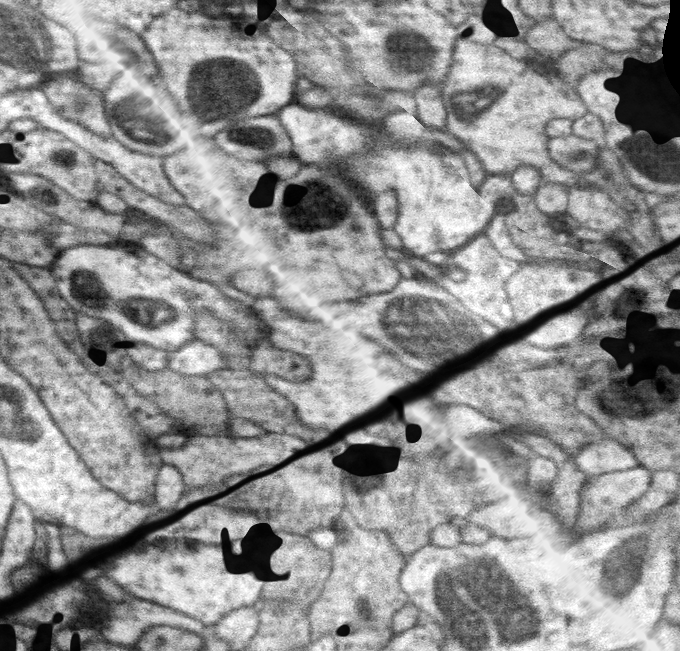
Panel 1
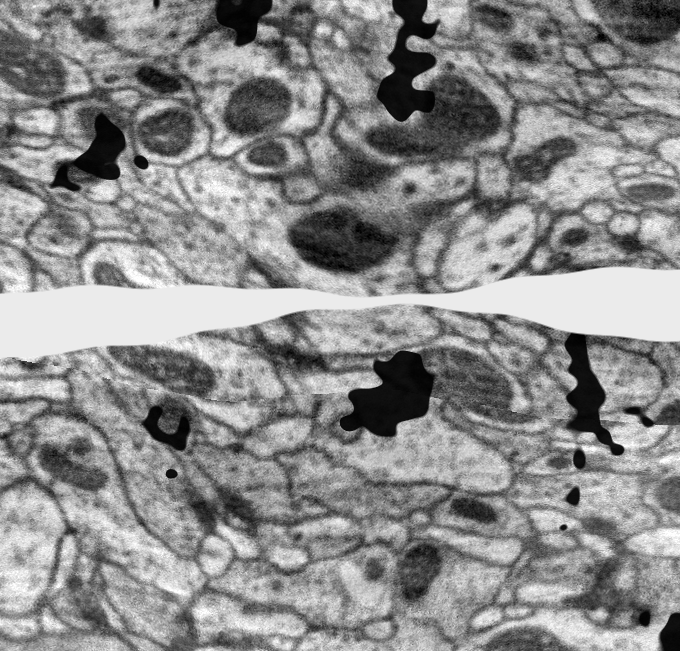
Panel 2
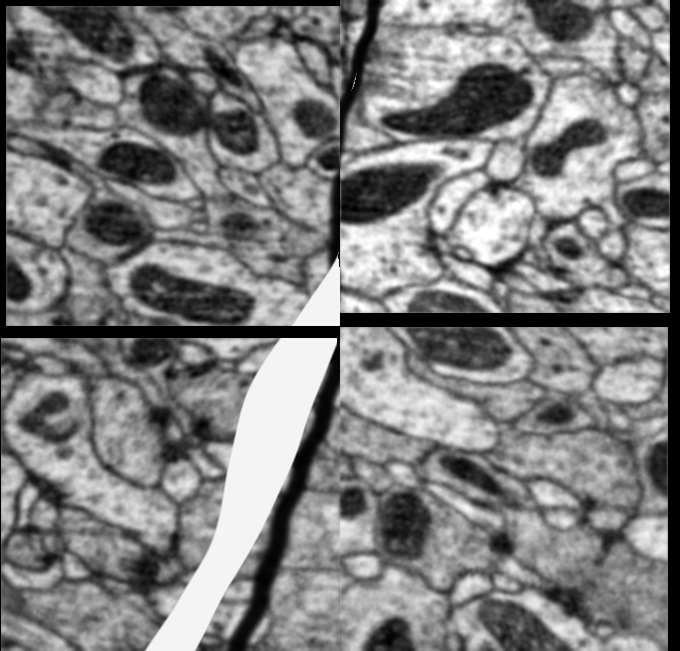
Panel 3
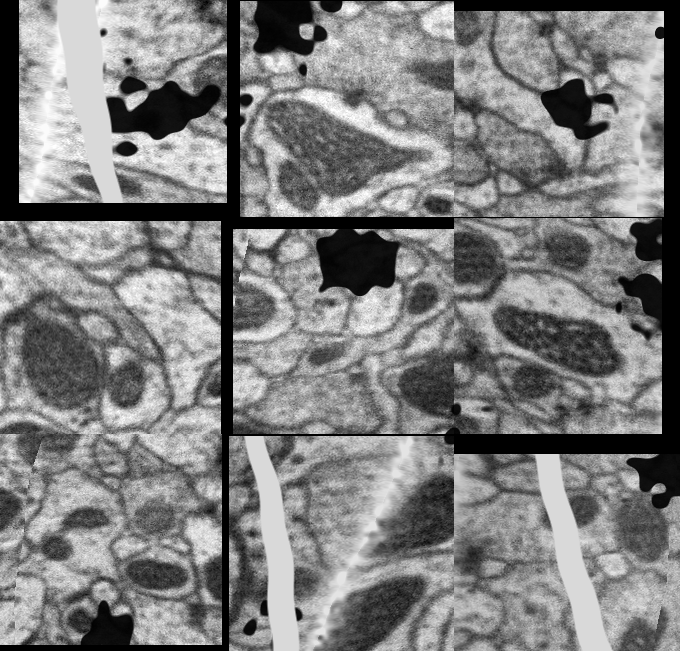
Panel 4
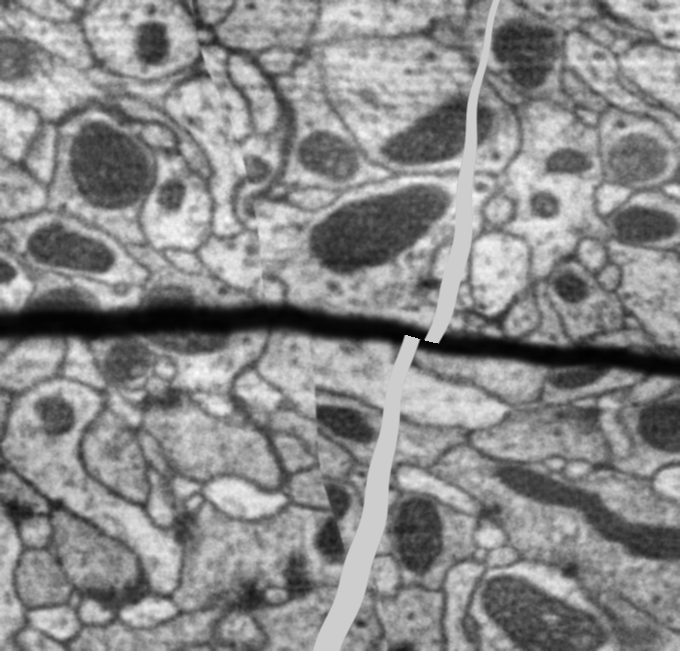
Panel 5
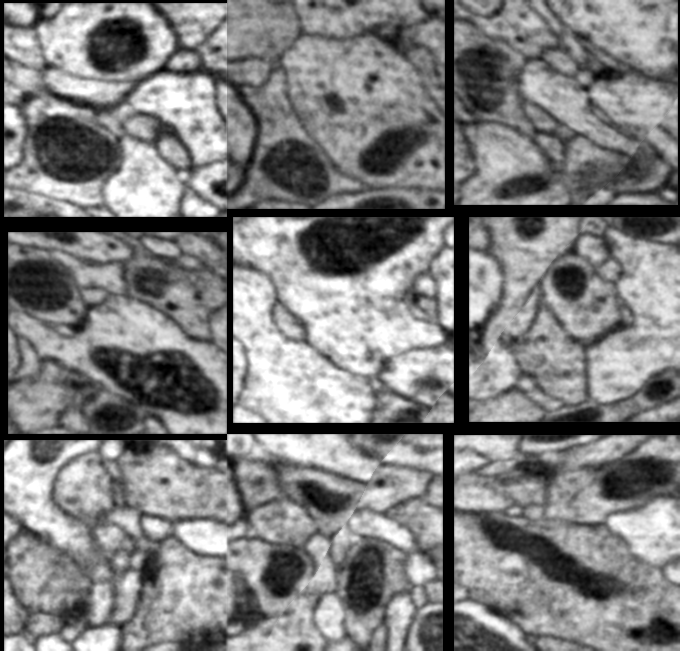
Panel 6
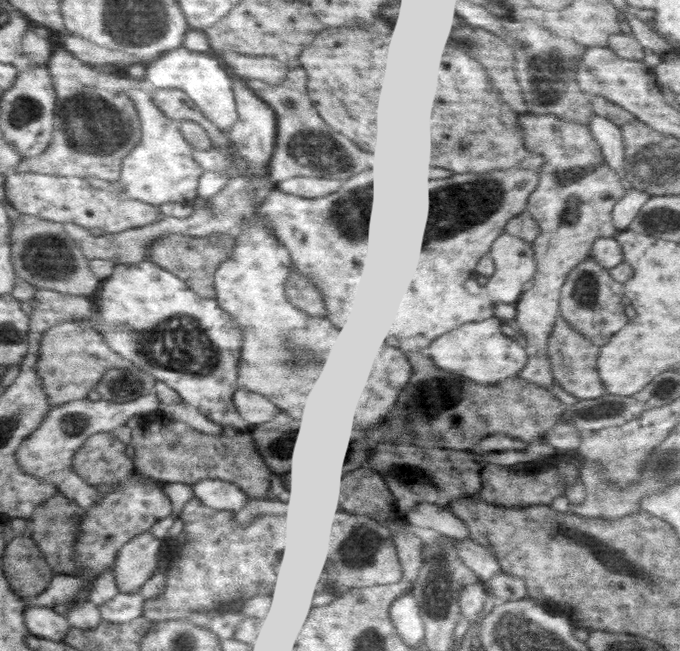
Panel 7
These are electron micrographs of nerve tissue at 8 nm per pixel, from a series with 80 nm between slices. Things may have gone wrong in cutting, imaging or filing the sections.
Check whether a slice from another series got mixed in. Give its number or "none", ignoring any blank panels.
none

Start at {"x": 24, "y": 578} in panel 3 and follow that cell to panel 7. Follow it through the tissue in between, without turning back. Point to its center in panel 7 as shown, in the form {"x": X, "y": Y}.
{"x": 42, "y": 622}

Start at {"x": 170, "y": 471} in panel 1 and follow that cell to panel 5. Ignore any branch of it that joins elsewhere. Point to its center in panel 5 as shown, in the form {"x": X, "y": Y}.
{"x": 160, "y": 511}

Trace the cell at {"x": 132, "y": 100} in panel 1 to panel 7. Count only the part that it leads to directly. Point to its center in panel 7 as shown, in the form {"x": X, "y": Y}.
{"x": 160, "y": 172}

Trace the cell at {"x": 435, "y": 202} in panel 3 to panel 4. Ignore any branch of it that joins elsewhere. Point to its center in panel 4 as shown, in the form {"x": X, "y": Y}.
{"x": 428, "y": 635}

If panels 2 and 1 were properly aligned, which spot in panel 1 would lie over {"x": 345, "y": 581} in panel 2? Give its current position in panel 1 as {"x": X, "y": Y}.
{"x": 292, "y": 489}

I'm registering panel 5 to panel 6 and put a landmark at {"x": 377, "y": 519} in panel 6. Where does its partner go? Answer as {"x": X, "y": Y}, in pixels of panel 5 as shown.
{"x": 425, "y": 479}

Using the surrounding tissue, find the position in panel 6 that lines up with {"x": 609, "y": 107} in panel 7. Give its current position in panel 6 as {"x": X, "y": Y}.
{"x": 544, "y": 122}

